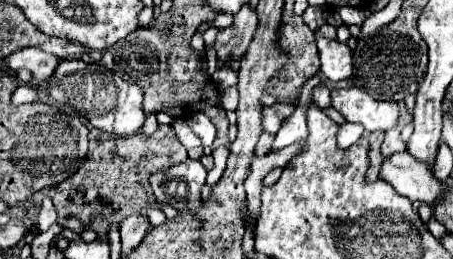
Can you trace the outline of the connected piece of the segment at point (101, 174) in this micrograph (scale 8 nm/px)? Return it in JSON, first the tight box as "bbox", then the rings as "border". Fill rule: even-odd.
{"bbox":[52,125,186,241],"border":[[[158,125],[158,131],[144,139],[104,141],[90,151],[82,167],[68,181],[54,187],[52,201],[58,211],[58,223],[76,233],[92,229],[98,239],[108,241],[112,225],[120,227],[130,215],[146,217],[142,213],[144,207],[160,209],[160,203],[148,185],[148,177],[186,159],[186,147],[178,141],[172,125]]]}

